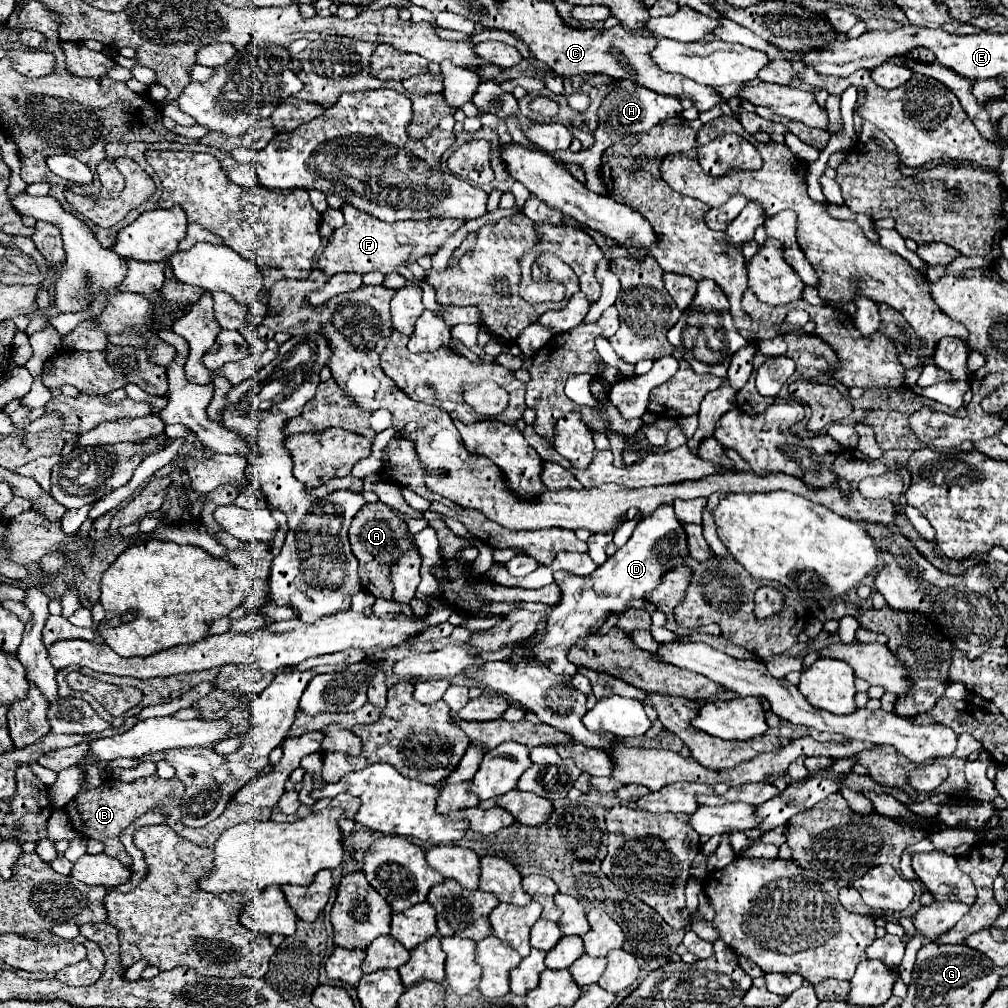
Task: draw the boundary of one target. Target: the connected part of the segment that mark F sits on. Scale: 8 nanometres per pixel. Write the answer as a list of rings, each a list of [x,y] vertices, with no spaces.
[[[343,204],[341,208],[345,216],[345,224],[335,228],[317,266],[323,274],[335,276],[339,272],[359,272],[367,274],[379,270],[383,274],[395,272],[407,260],[417,260],[425,254],[435,254],[441,244],[465,222],[463,220],[449,220],[449,218],[427,218],[427,220],[407,220],[407,222],[381,222],[367,212],[353,208],[351,204]]]

